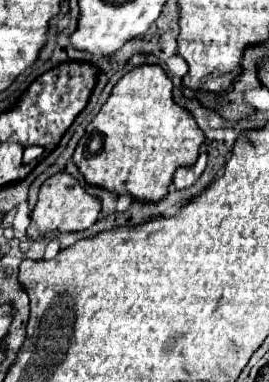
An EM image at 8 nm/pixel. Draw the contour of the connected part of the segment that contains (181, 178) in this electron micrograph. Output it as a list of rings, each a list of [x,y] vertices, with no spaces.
[[[203,151],[193,167],[181,167],[181,169],[177,169],[175,179],[173,179],[175,189],[177,189],[177,191],[183,191],[183,189],[191,187],[191,185],[201,177],[201,173],[203,173],[203,169],[205,169],[205,163],[207,163],[207,153]]]

